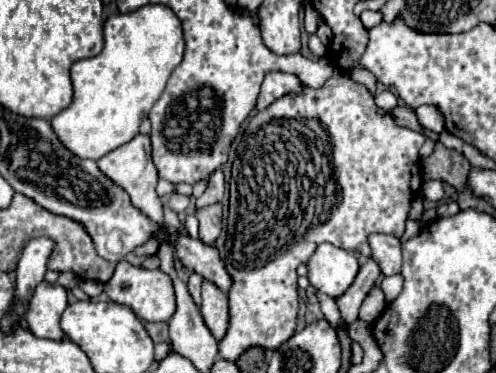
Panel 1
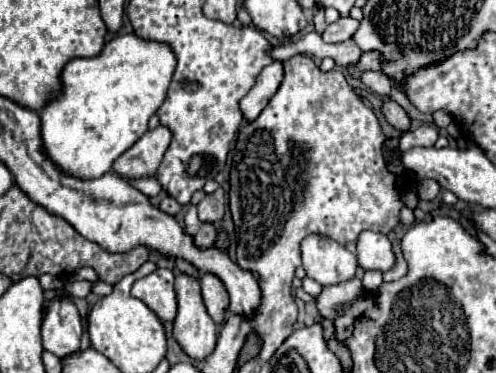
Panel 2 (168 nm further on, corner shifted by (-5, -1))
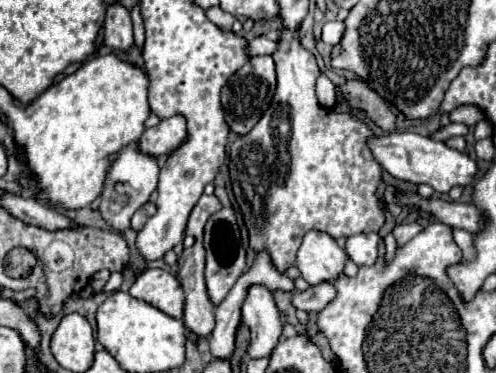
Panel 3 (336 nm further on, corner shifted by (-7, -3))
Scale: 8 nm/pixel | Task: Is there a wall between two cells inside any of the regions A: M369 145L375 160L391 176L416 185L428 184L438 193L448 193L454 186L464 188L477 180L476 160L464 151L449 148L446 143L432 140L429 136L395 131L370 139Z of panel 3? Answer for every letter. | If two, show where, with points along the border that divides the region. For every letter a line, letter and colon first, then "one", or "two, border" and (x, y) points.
A: one

